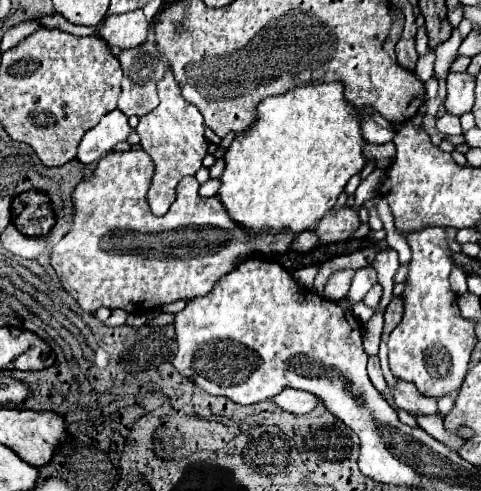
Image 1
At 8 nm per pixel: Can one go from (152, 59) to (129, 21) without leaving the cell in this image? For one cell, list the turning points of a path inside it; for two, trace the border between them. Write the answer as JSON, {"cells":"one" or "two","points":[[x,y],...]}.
{"cells":"two","points":[[117,55],[119,54],[119,51],[137,48],[138,46],[144,44],[144,42],[147,39],[149,31],[149,23]]}

